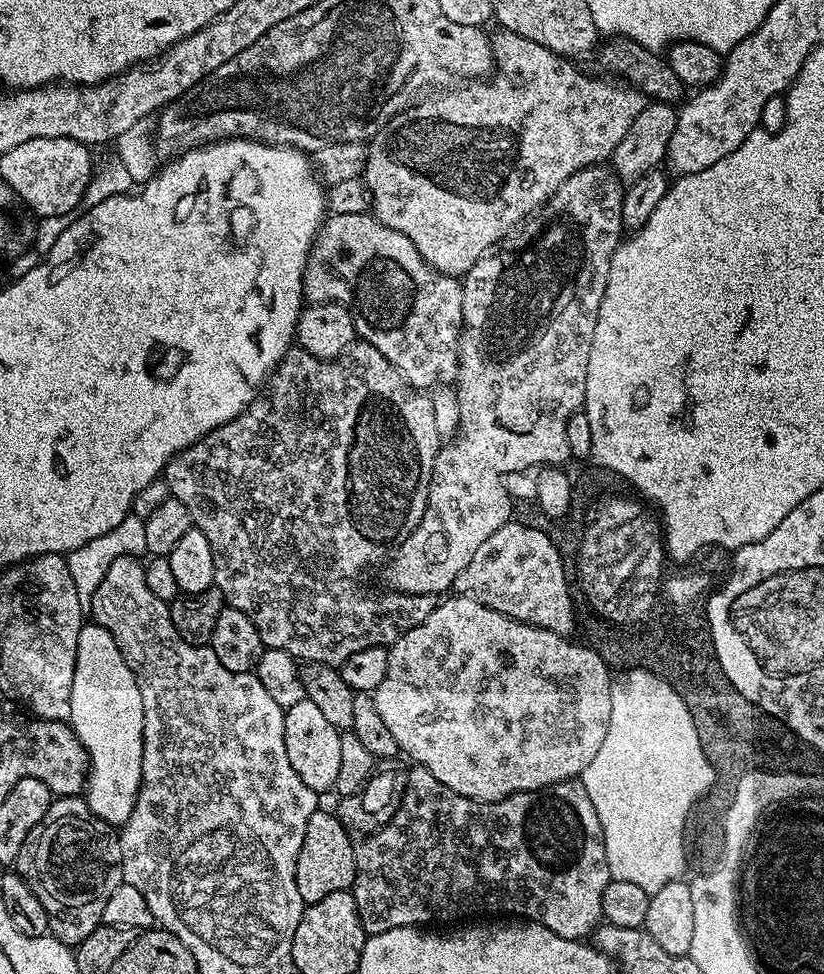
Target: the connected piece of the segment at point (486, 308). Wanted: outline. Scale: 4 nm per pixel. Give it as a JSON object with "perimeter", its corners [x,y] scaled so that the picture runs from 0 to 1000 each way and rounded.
{"perimeter":[[[720,170],[699,177],[682,191],[677,191],[674,199],[665,204],[665,208],[649,220],[641,223],[635,230],[630,231],[629,237],[620,244],[613,245],[601,257],[586,263],[580,270],[564,279],[561,284],[563,297],[561,298],[561,326],[563,338],[558,341],[558,379],[551,391],[551,399],[555,405],[556,418],[559,421],[559,431],[556,447],[552,449],[553,456],[535,459],[527,474],[527,487],[522,507],[517,515],[517,524],[512,528],[512,536],[481,562],[473,574],[465,580],[466,595],[472,600],[475,607],[493,612],[528,612],[542,609],[549,599],[562,592],[564,585],[570,581],[580,561],[600,548],[610,538],[618,537],[624,526],[624,513],[617,510],[607,489],[615,485],[631,485],[635,480],[646,480],[649,476],[665,476],[660,478],[684,478],[691,475],[689,455],[687,454],[687,433],[697,423],[703,423],[709,418],[709,406],[711,405],[711,380],[716,376],[716,359],[721,351],[721,335],[726,331],[726,318],[731,314],[731,306],[735,302],[735,290],[740,281],[743,266],[748,255],[755,249],[755,241],[758,237],[757,225],[755,224],[755,207],[757,206],[757,193],[755,186],[746,177],[733,170]]]}

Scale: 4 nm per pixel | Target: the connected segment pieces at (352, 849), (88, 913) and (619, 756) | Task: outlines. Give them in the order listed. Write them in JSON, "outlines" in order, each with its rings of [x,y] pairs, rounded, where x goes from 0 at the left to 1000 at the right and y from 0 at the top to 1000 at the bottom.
{"outlines":[[[[386,832],[376,836],[376,844],[371,844],[371,860],[367,860],[367,873],[362,873],[359,882],[359,905],[362,906],[362,918],[367,918],[369,929],[391,926],[396,918],[407,916],[421,916],[432,905],[432,867],[428,855],[424,854],[408,838],[407,833]]],[[[101,816],[69,817],[58,829],[58,837],[32,856],[32,864],[27,864],[27,873],[22,873],[17,894],[34,907],[36,914],[41,914],[46,926],[51,926],[51,934],[58,939],[59,958],[78,969],[91,971],[109,963],[113,955],[121,952],[124,934],[129,934],[133,918],[150,907],[146,860],[137,847],[117,841],[107,833],[107,823]]],[[[762,688],[756,691],[756,694],[757,698],[749,697],[743,703],[740,745],[735,749],[735,759],[731,761],[726,774],[721,774],[716,786],[711,786],[706,804],[711,815],[716,815],[716,823],[721,823],[721,832],[726,836],[726,844],[731,848],[733,872],[735,873],[738,892],[743,902],[754,903],[755,906],[771,906],[773,910],[779,910],[779,914],[784,914],[790,918],[803,914],[806,903],[811,903],[811,899],[820,899],[820,895],[825,895],[825,842],[830,842],[830,834],[835,834],[835,825],[840,825],[840,817],[848,815],[860,805],[863,793],[850,773],[845,754],[840,747],[840,740],[836,739],[825,719],[809,705],[806,705],[806,701],[796,696],[790,689]]]]}

